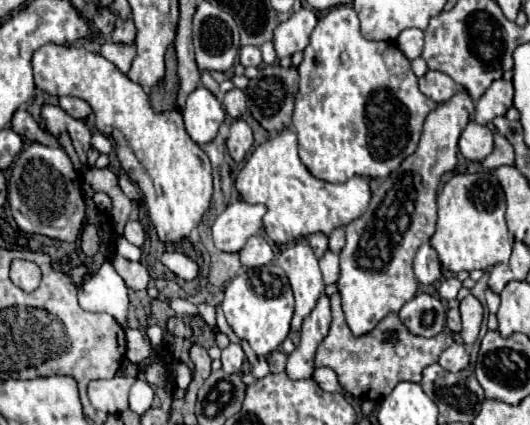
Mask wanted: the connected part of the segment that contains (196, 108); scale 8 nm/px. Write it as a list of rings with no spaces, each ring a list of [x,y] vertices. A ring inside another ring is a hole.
[[[203,86],[193,90],[187,96],[187,106],[183,110],[183,122],[189,138],[203,146],[209,144],[219,130],[219,124],[225,118],[223,104]]]

